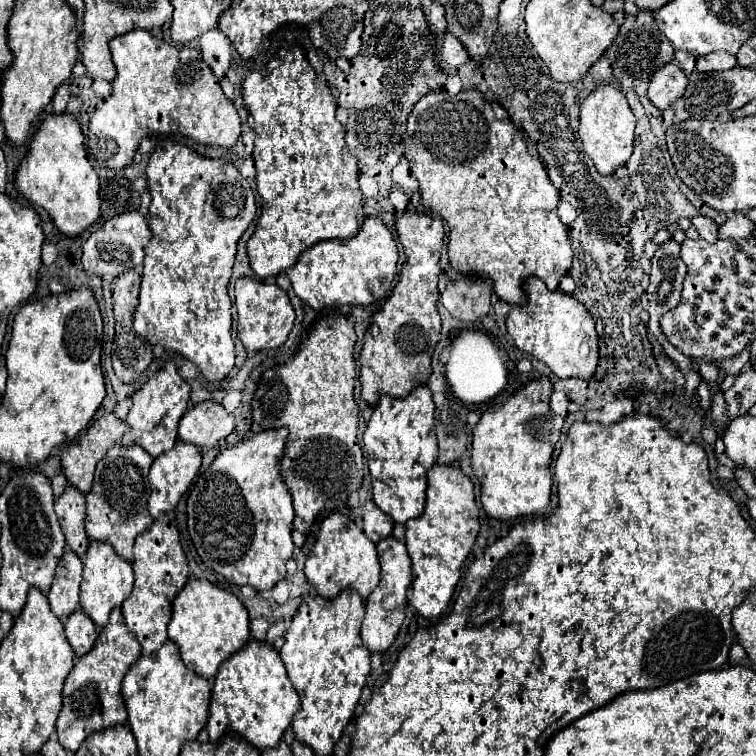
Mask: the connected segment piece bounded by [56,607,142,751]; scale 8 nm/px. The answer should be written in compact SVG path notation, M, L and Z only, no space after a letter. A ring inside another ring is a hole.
M114 607L108 623L102 627L94 647L76 659L70 675L64 681L64 705L56 721L58 741L64 749L76 751L80 743L96 731L120 725L126 721L126 705L120 693L120 685L130 665L140 657L140 643L136 635L130 635L124 625L122 609Z

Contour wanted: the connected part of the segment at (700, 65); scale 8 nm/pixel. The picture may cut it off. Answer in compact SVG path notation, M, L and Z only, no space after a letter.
M724 51L702 55L696 61L698 71L726 71L732 67L736 67L736 57L730 53L724 53Z

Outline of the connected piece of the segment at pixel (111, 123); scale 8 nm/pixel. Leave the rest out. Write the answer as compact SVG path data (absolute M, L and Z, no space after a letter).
M134 29L126 35L116 35L110 39L110 51L118 75L112 81L110 97L92 113L88 125L88 147L98 165L108 169L122 169L132 163L138 143L144 135L169 135L173 129L204 145L232 147L240 137L240 117L234 103L222 93L218 79L212 69L204 63L200 51L186 45L170 45L164 39L156 39L146 29Z

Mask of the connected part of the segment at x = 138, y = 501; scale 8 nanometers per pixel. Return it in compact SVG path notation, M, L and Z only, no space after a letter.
M114 445L108 449L102 461L96 465L92 491L86 495L86 535L88 539L104 541L114 547L118 555L132 561L132 545L134 539L146 531L154 519L146 509L150 497L150 483L148 483L148 469L152 465L152 457L136 445L124 447Z

